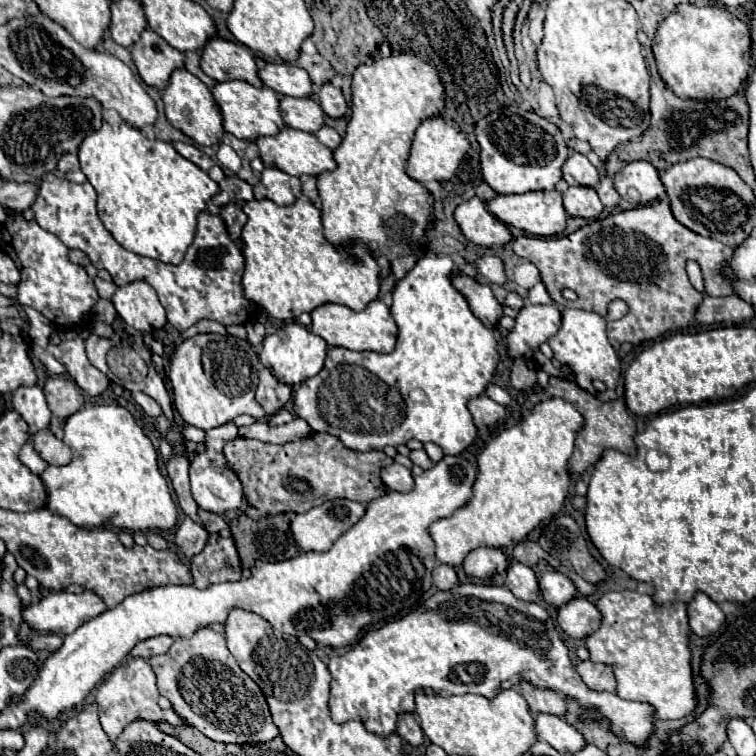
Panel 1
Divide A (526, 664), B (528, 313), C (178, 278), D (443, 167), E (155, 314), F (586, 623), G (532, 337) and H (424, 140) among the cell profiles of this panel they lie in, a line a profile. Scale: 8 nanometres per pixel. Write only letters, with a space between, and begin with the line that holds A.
A
B G
C
D H
E
F

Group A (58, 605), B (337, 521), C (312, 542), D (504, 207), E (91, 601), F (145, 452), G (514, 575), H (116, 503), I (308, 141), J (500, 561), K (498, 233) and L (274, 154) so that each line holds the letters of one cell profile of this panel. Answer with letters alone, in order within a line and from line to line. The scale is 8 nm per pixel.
A E
B C
D
F H
G
I L
J
K

